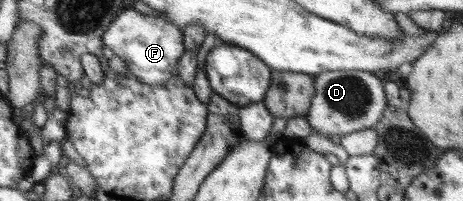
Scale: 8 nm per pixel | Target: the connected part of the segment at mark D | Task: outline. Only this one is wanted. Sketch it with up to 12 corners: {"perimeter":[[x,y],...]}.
{"perimeter":[[363,70],[314,77],[308,123],[319,136],[372,128],[388,101]]}

